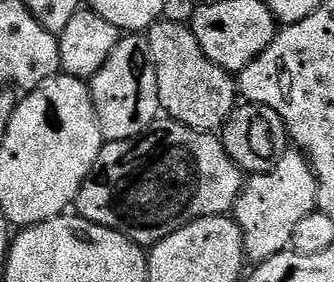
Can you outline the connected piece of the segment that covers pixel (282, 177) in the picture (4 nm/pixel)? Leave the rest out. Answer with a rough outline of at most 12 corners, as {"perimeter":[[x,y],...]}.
{"perimeter":[[287,150],[232,209],[246,255],[287,251],[318,207],[310,161]]}

